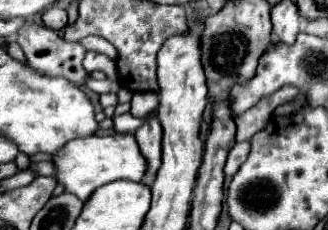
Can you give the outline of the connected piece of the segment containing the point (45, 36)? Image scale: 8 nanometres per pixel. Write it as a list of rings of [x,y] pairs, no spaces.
[[[31,22],[31,24],[25,24],[19,32],[17,32],[17,42],[19,46],[23,48],[25,52],[25,58],[27,58],[27,64],[37,70],[39,74],[45,74],[49,78],[55,78],[55,76],[63,76],[65,80],[69,80],[71,84],[75,86],[85,86],[87,78],[89,78],[89,72],[83,68],[83,56],[85,56],[85,48],[81,44],[71,44],[71,42],[65,42],[61,40],[59,32],[55,30],[49,30],[45,28],[41,22]]]

